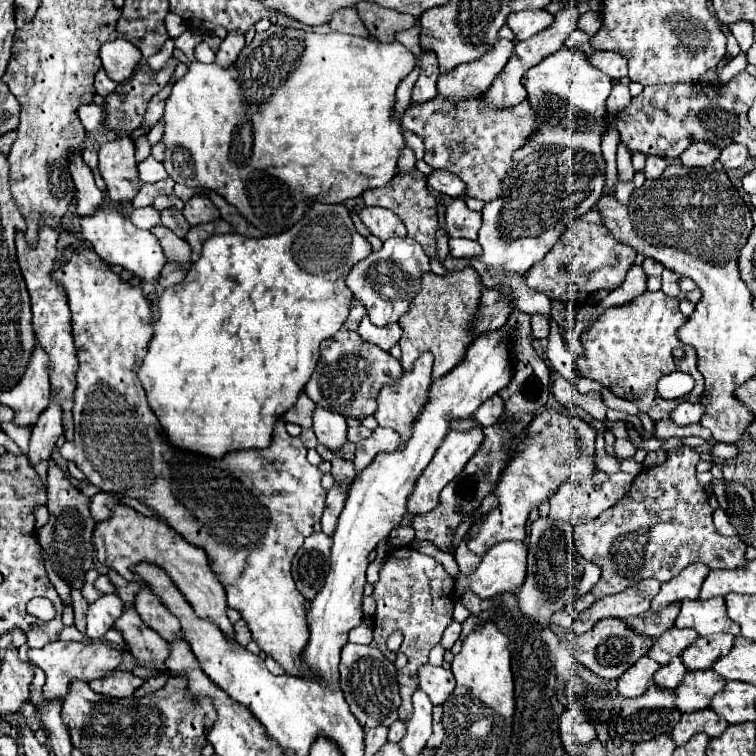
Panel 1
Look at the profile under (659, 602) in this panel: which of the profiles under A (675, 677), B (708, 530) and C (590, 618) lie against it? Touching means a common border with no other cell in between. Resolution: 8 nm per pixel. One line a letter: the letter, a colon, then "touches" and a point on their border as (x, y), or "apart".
A: apart
B: touches (685, 567)
C: touches (654, 595)

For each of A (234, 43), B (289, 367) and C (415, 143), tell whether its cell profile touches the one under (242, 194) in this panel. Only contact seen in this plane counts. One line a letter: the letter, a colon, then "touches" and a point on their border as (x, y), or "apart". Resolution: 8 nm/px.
A: touches (233, 62)
B: touches (303, 215)
C: touches (404, 138)

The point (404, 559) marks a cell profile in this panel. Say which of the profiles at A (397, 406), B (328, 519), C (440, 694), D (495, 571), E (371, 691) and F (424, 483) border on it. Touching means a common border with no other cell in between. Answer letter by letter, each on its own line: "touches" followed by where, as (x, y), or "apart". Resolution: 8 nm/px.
A: apart
B: apart
C: touches (417, 672)
D: touches (454, 589)
E: touches (398, 692)
F: apart

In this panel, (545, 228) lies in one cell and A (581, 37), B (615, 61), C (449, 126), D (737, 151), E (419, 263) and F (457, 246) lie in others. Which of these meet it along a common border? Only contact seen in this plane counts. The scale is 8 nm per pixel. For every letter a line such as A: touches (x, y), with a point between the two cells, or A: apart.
A: touches (571, 48)
B: touches (597, 68)
C: touches (519, 148)
D: apart
E: apart
F: touches (480, 248)

